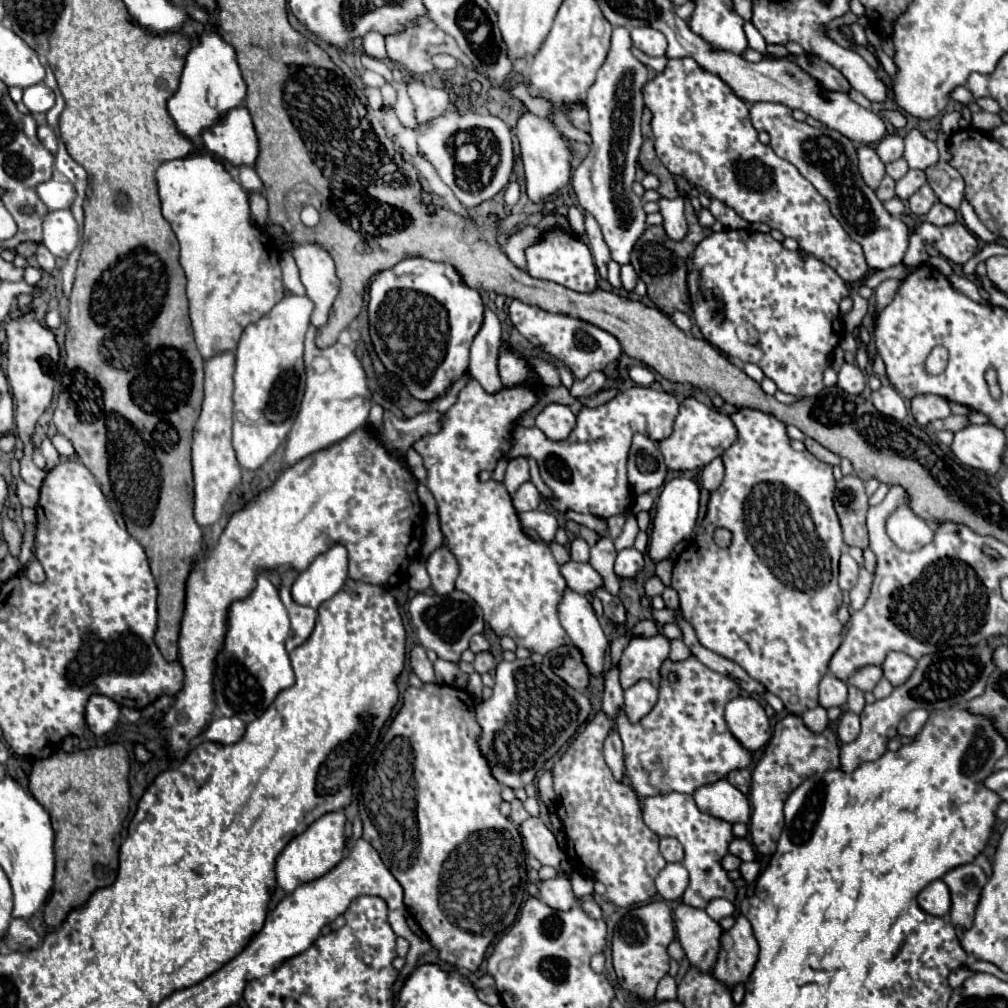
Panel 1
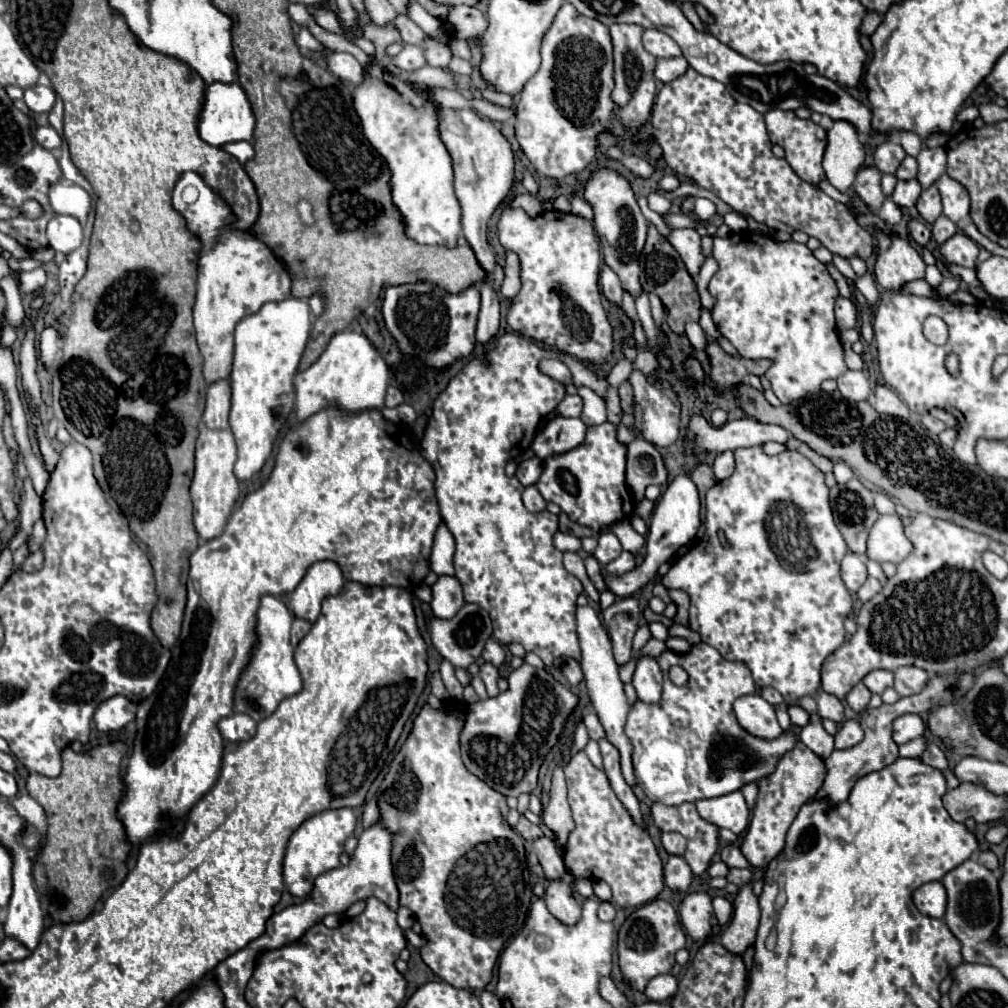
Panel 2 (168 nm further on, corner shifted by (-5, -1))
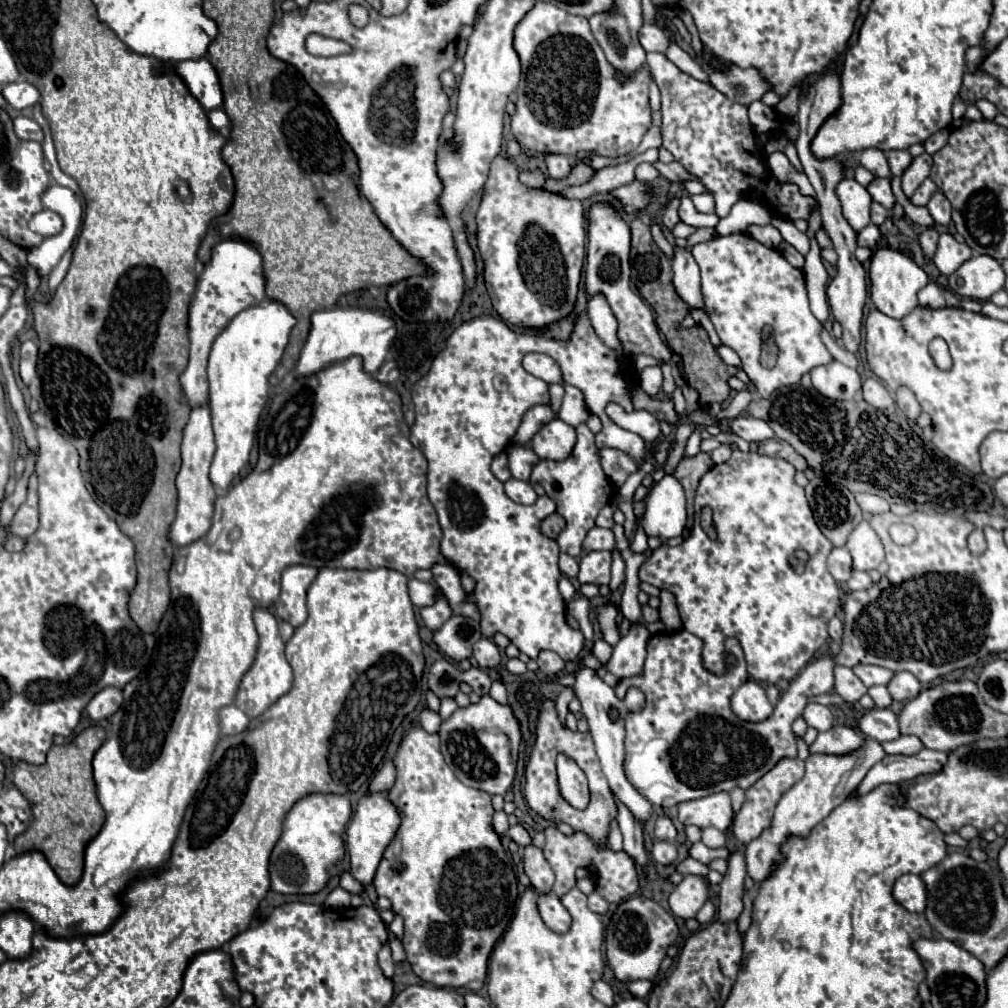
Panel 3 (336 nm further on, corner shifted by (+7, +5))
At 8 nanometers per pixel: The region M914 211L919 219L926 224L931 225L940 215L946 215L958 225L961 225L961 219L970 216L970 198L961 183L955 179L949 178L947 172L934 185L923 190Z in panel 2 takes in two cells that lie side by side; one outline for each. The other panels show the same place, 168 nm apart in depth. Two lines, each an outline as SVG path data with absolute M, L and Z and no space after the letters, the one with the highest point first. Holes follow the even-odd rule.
M947 172L941 175L934 184L942 199L942 215L946 215L958 225L963 223L961 222L963 217L966 217L966 220L969 219L970 198L965 187L955 179L949 178Z
M935 184L922 191L914 211L919 211L919 214L916 213L917 217L928 225L933 224L940 217L943 212L942 199Z

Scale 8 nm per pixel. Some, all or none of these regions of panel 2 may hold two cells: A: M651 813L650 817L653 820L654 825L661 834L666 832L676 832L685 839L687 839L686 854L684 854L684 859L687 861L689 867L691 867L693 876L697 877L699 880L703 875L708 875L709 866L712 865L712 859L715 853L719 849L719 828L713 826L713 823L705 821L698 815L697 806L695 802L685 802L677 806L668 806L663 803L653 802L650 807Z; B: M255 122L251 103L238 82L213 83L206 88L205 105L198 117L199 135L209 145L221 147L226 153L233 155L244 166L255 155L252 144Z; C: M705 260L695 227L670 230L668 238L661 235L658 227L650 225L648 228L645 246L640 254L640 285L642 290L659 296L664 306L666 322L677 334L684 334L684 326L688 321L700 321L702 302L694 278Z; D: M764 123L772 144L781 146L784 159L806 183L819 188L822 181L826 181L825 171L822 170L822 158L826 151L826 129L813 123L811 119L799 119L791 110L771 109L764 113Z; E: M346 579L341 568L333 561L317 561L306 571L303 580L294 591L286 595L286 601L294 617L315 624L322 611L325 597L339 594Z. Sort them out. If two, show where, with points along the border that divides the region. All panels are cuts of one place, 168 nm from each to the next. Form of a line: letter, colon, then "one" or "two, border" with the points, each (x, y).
A: one
B: two, border (251, 142), (246, 140), (227, 142), (221, 147)
C: two, border (668, 238), (668, 242), (676, 250), (686, 270), (693, 278)
D: one
E: one

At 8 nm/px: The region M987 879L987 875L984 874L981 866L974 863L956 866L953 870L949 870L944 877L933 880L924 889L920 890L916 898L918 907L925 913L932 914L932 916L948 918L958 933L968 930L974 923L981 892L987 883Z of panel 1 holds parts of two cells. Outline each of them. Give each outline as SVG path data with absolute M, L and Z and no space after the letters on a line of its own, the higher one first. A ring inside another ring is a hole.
M974 863L956 866L941 878L948 886L951 896L948 920L958 933L972 927L981 892L987 879L981 866Z
M941 879L933 880L917 895L918 907L932 916L948 918L951 896L948 886Z

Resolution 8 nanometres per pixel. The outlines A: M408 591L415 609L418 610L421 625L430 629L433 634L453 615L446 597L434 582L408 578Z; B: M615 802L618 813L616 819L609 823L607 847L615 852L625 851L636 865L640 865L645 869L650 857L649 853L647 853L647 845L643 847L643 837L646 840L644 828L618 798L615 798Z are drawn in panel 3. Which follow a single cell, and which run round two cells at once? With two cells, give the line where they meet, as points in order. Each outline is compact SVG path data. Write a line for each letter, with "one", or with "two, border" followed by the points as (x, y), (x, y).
A: two, border (442, 595), (432, 604), (417, 609)
B: two, border (616, 818), (618, 828), (622, 834), (622, 849)

